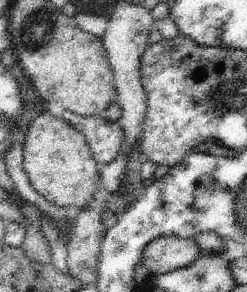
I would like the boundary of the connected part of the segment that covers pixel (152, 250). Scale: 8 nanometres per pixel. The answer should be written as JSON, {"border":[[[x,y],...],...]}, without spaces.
{"border":[[[161,237],[147,245],[141,263],[152,273],[169,274],[195,264],[203,254],[195,238]]]}

